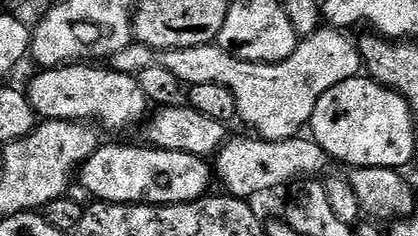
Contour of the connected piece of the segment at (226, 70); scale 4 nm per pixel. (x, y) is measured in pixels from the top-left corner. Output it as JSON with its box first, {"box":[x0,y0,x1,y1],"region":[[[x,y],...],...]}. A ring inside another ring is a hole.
{"box":[110,28,361,142],"region":[[[340,28],[316,30],[308,37],[301,37],[296,43],[296,51],[286,56],[286,60],[281,62],[243,62],[230,56],[230,52],[223,50],[219,44],[162,50],[159,54],[148,46],[133,44],[111,55],[110,66],[111,69],[123,74],[138,76],[143,70],[157,65],[158,62],[162,68],[170,68],[170,72],[174,72],[174,76],[178,76],[178,80],[182,80],[189,87],[198,84],[222,84],[230,88],[230,92],[234,92],[234,100],[238,104],[239,121],[241,123],[244,121],[252,129],[249,131],[255,132],[261,138],[269,138],[271,142],[281,142],[287,138],[297,137],[303,131],[300,129],[303,126],[305,129],[311,123],[314,116],[314,104],[318,104],[318,100],[322,100],[322,96],[330,92],[330,88],[357,77],[361,73],[360,47],[344,34],[347,33]]]}

